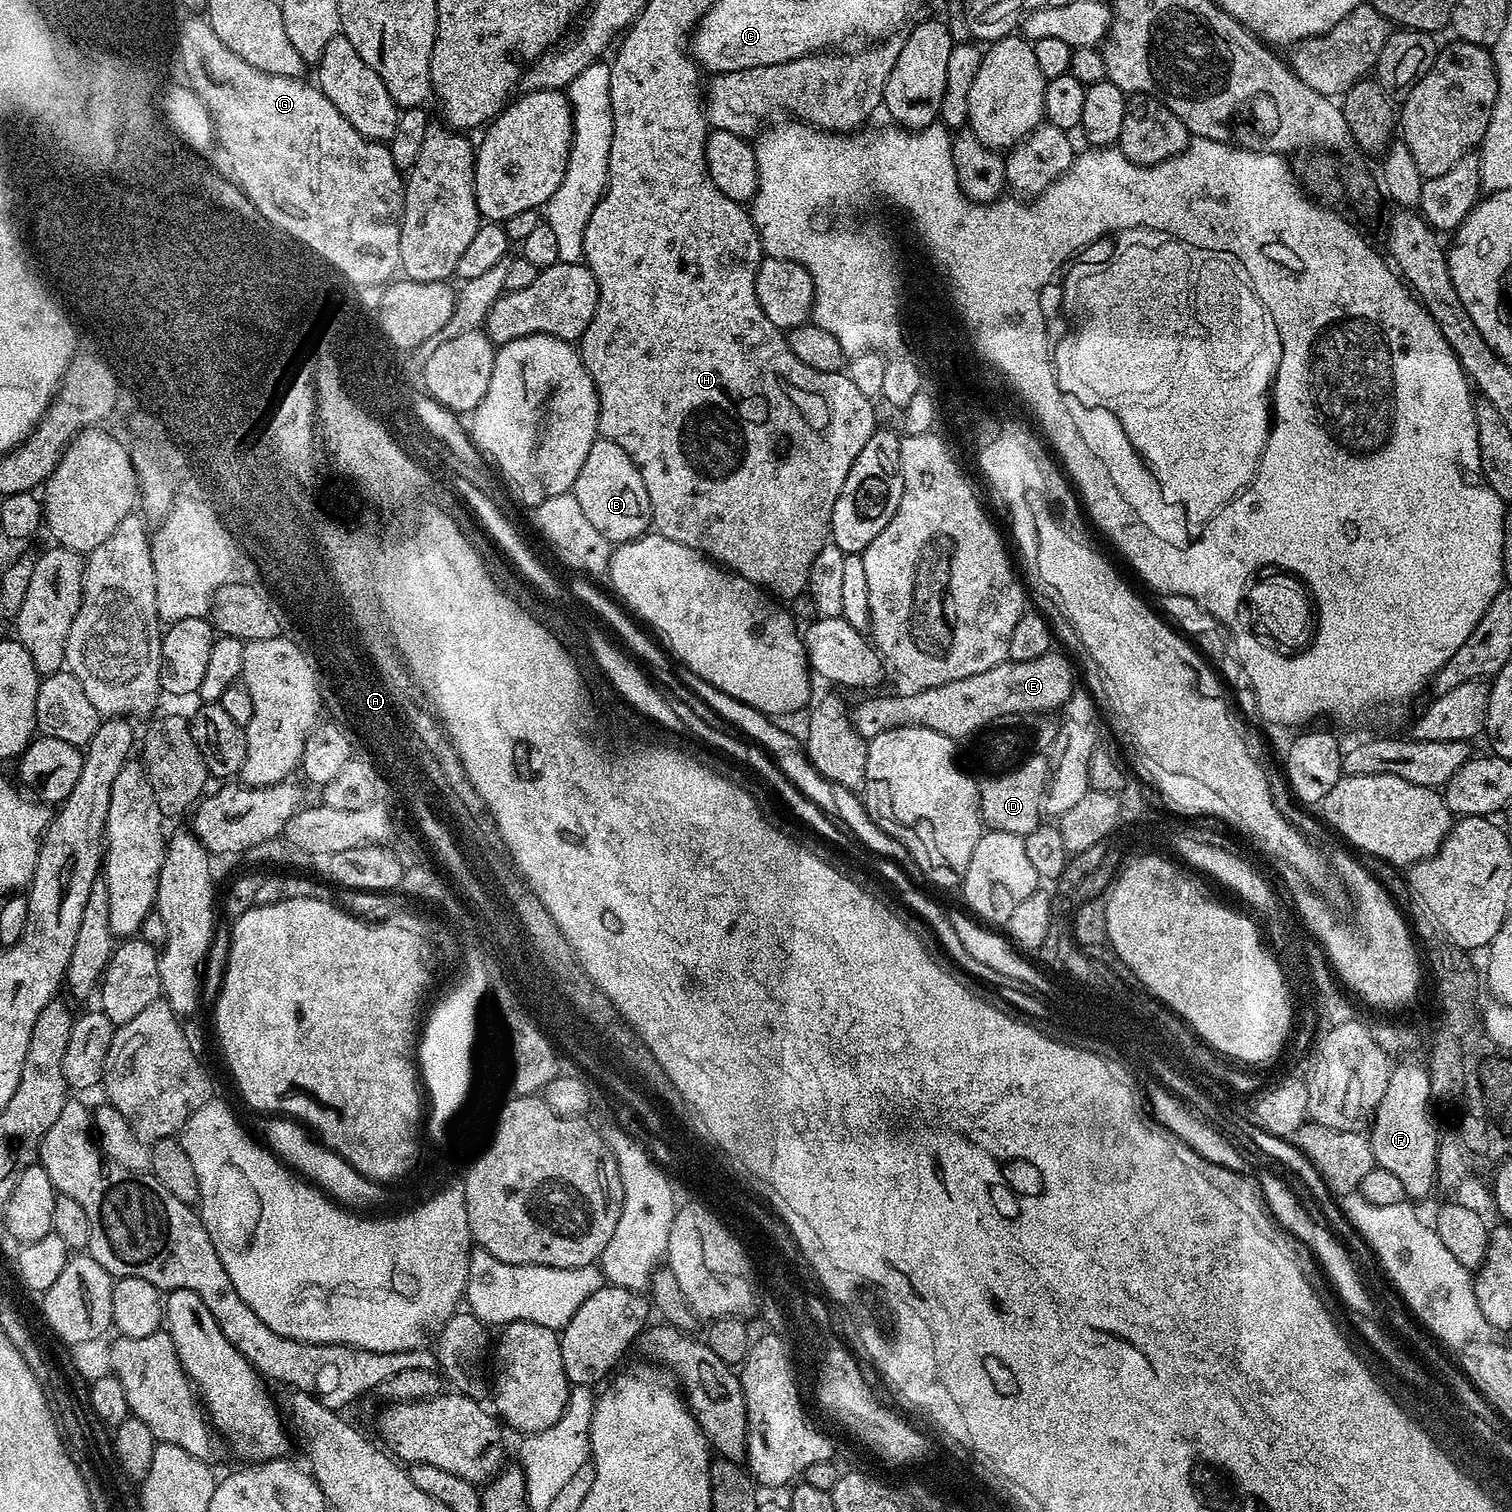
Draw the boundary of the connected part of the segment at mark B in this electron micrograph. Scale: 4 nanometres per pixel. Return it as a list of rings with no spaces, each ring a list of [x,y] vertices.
[[[598,438],[592,443],[586,462],[582,462],[582,470],[578,470],[574,493],[587,521],[613,545],[639,540],[652,528],[650,498],[642,474],[634,466],[630,454],[614,442]]]

